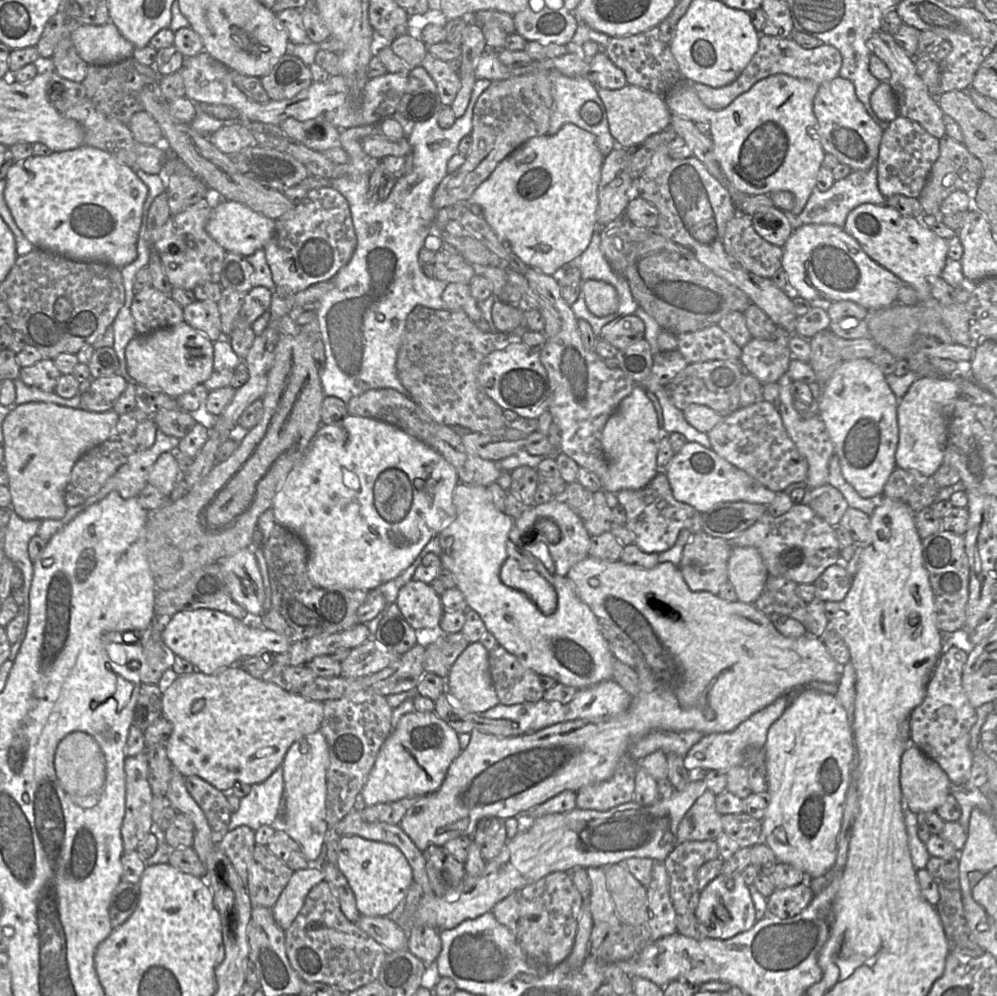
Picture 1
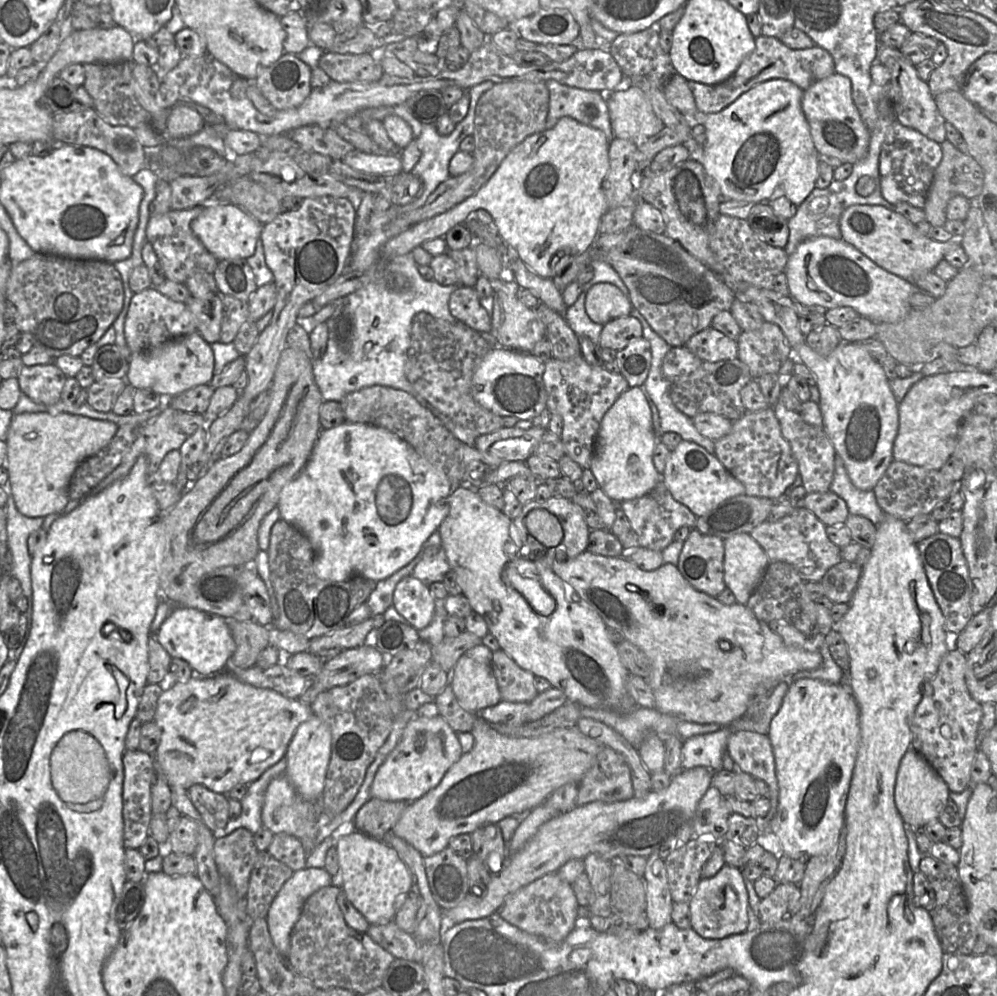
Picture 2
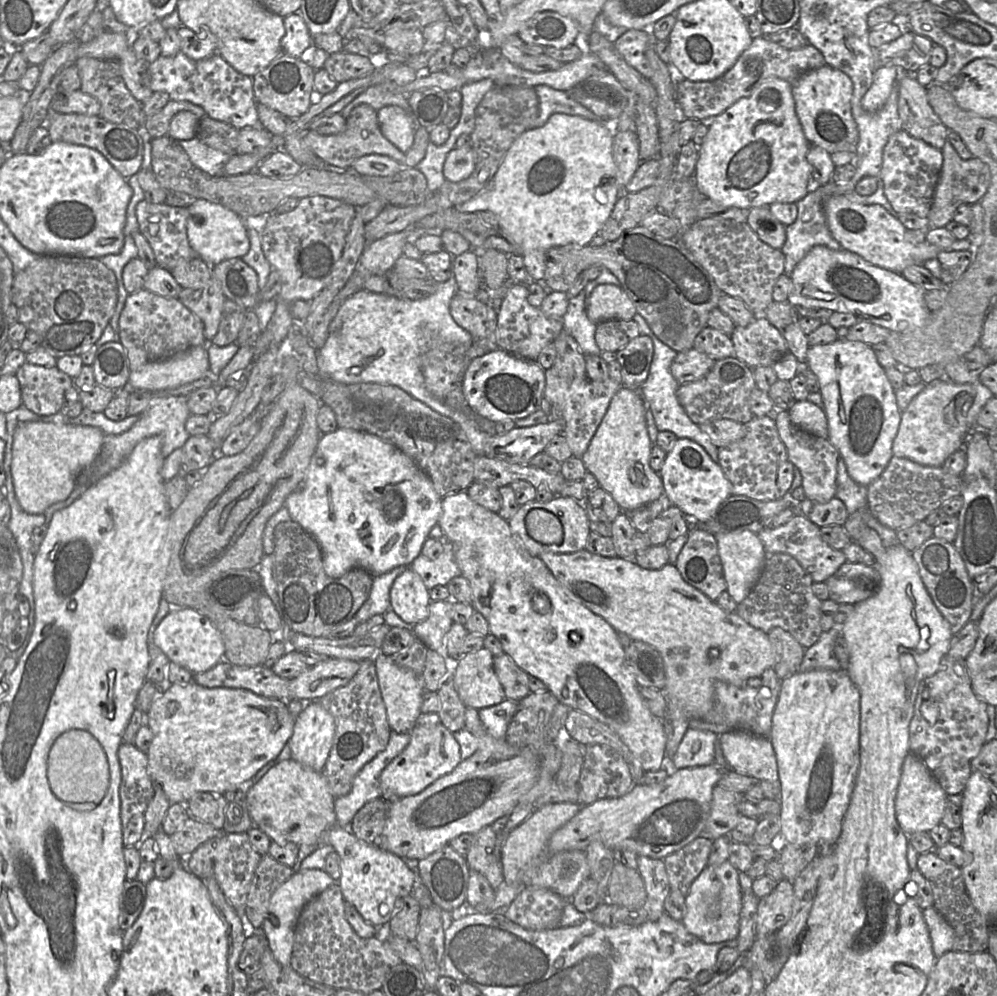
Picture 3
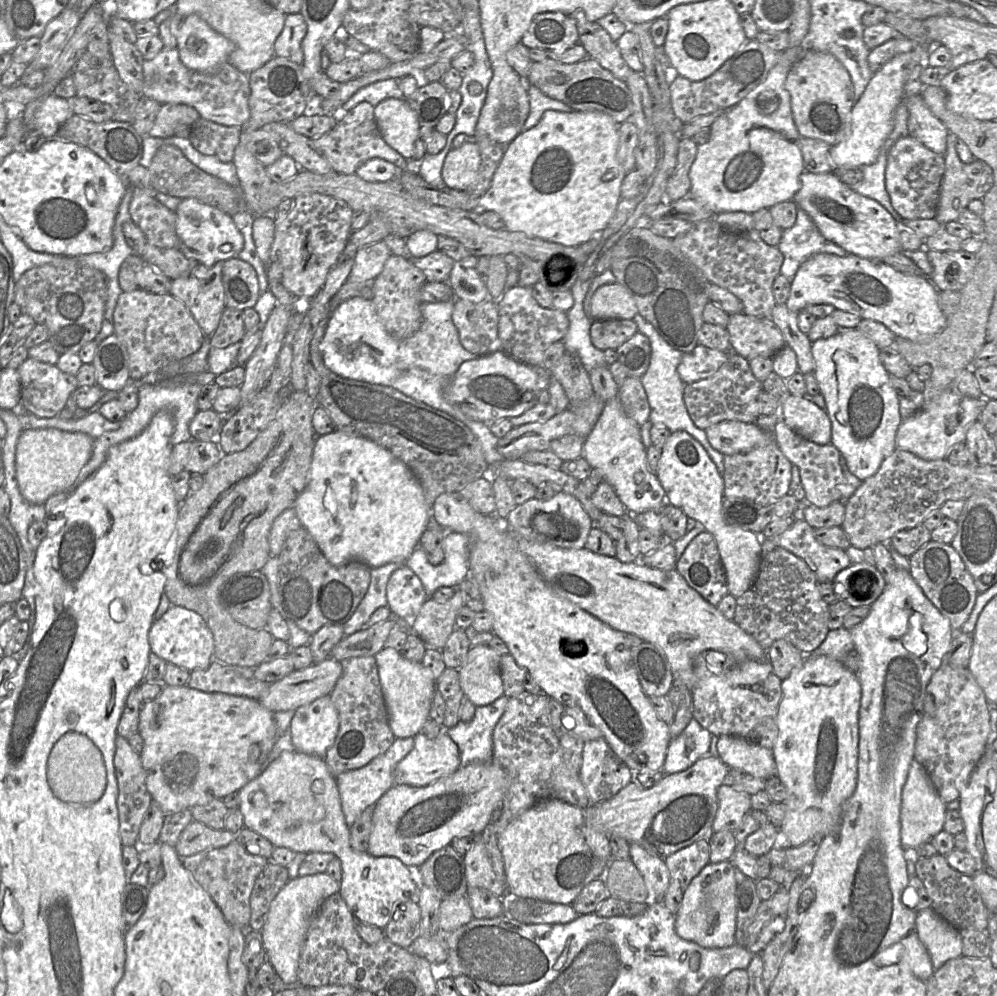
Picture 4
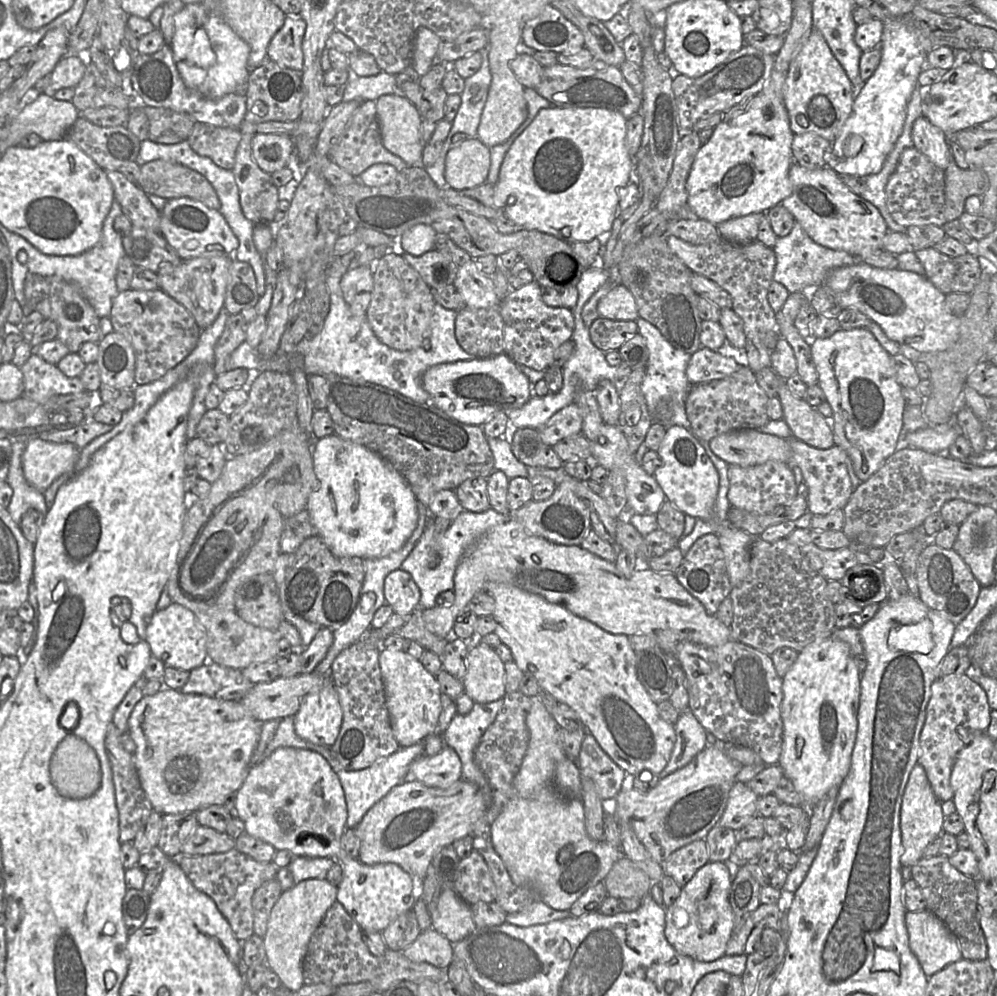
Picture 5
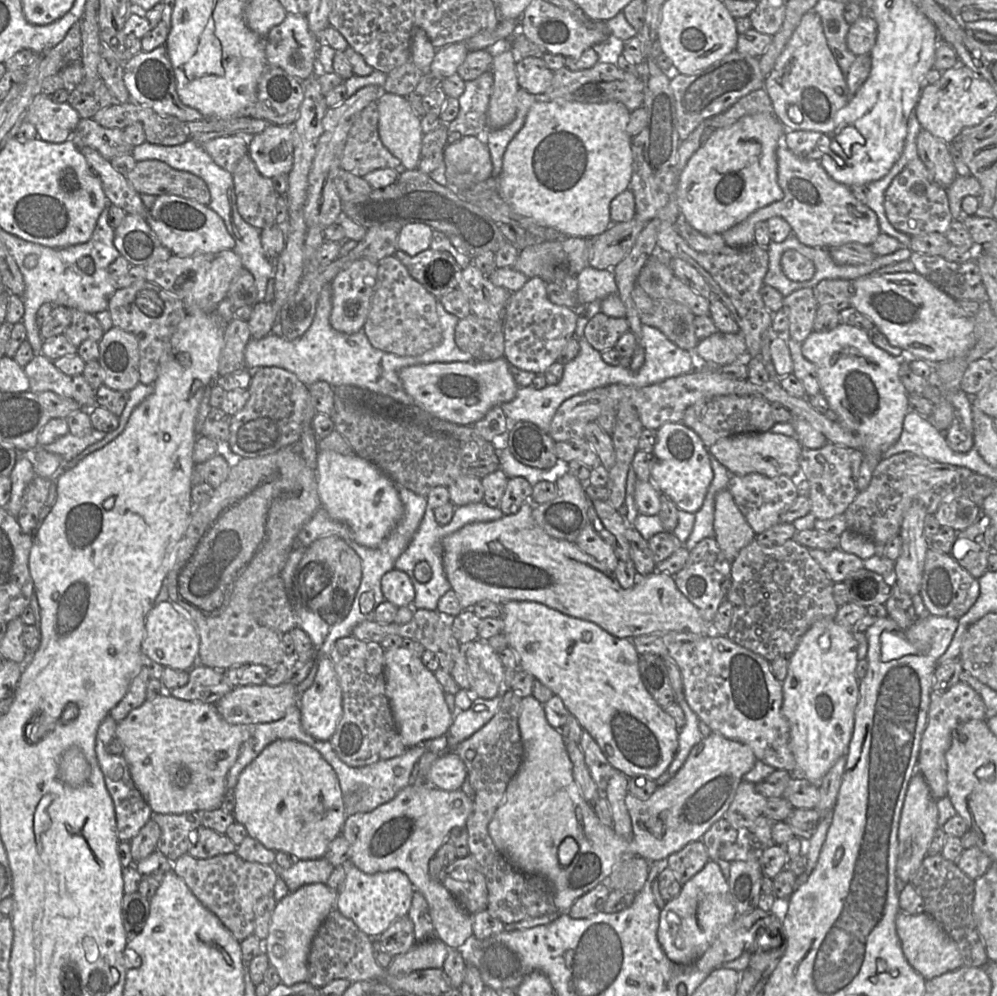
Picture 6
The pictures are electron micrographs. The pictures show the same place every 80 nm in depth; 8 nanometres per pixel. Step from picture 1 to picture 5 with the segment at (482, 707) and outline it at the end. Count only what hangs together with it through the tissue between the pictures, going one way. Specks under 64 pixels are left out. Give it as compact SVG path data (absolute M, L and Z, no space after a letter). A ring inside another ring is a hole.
M474 641L469 647L467 671L461 681L464 692L476 703L502 699L506 694L504 662L493 648Z

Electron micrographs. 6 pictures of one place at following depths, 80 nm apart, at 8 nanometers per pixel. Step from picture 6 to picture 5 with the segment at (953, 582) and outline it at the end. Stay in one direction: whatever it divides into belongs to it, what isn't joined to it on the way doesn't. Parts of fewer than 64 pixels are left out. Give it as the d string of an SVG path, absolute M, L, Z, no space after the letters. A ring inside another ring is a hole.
M930 542L922 551L916 573L919 598L931 609L945 614L957 626L976 603L980 584L961 556L953 549L945 549Z

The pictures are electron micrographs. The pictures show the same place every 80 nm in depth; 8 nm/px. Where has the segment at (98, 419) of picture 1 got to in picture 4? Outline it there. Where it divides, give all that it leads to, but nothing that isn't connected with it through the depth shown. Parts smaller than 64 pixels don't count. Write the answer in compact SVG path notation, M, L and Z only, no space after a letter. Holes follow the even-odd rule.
M56 428L24 429L16 444L16 478L22 497L31 504L46 500L69 489L81 469L92 456L94 439L81 432L67 432Z

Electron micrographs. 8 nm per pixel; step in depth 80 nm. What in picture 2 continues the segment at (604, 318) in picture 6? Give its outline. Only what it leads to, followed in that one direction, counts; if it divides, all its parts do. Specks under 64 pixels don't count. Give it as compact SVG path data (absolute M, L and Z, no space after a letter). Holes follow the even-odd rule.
M631 315L620 317L603 325L599 346L619 351L642 336L643 329L639 320Z

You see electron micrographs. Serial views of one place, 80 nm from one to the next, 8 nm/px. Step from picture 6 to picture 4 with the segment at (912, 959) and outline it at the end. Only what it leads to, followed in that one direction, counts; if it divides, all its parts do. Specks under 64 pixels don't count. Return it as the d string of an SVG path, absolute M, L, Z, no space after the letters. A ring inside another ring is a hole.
M932 908L917 912L917 934L927 949L934 971L948 960L962 956L960 933Z

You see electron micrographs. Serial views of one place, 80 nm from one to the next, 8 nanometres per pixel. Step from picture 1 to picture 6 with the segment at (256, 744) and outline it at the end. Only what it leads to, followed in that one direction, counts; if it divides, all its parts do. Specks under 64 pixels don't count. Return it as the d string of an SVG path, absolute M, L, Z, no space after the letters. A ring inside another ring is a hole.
M159 694L153 699L147 700L138 708L131 710L128 715L117 723L115 737L123 745L122 756L127 762L131 778L142 797L149 805L152 813L156 814L181 814L193 811L209 811L219 809L226 793L226 776L229 769L235 763L242 743L250 737L249 725L233 725L227 723L217 712L215 704L199 701L180 700L169 694Z

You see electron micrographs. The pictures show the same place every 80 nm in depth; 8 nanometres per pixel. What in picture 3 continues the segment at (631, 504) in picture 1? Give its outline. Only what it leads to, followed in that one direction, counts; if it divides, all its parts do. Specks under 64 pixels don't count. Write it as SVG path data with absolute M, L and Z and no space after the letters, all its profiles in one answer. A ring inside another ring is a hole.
M665 494L661 495L657 500L650 502L638 509L623 512L628 515L633 526L638 532L648 535L651 546L667 546L668 542L674 541L669 540L669 533L672 523L675 518L685 516L683 512L677 506L675 506Z

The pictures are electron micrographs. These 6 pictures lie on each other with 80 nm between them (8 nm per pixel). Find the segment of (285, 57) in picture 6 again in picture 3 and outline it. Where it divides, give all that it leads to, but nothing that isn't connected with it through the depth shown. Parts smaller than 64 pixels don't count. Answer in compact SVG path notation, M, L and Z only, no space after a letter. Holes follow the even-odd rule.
M300 13L289 14L284 17L285 34L281 39L281 54L300 58L310 46L312 37Z

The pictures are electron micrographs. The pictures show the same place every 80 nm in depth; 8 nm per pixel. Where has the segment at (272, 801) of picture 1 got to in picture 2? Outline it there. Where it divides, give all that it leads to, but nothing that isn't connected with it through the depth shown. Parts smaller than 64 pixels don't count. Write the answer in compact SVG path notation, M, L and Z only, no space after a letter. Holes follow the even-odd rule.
M286 755L248 785L246 794L239 801L241 813L236 818L229 818L225 828L219 833L214 833L215 838L228 835L241 827L248 829L253 834L261 829L263 826L261 814L266 790L269 783L282 774L286 774Z

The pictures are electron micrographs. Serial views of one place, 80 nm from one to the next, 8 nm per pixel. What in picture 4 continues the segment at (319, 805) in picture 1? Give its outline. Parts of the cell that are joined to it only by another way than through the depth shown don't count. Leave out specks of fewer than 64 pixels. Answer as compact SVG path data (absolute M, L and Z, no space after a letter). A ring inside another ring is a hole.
M330 695L298 707L290 723L292 743L298 752L324 758L339 730L339 715Z

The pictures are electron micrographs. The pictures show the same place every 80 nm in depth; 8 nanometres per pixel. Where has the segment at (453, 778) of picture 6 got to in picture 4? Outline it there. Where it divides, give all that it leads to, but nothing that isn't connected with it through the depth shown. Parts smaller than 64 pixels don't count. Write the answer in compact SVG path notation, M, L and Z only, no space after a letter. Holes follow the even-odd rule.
M442 727L438 736L432 739L422 732L413 737L412 750L393 772L394 784L427 786L459 769L459 748L446 731Z

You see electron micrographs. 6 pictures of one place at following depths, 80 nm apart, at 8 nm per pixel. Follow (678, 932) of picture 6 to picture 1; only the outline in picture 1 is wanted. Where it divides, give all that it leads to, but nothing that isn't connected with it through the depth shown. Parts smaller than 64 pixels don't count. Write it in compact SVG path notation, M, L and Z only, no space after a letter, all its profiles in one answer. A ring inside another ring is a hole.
M741 873L719 874L700 891L699 902L694 915L700 925L700 931L708 938L730 939L745 932L756 923L755 908L748 886Z

